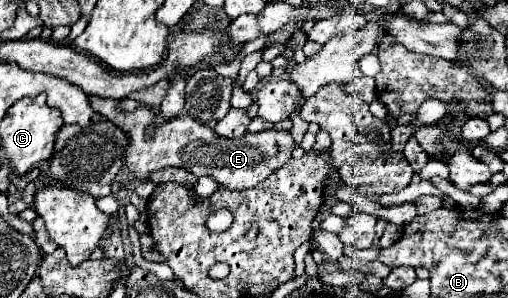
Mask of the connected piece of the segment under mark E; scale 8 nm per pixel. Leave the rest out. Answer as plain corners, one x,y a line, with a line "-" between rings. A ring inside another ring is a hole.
89,95
91,109
113,125
123,129
129,137
129,147
125,151
125,161
129,171
137,179
147,179
149,173
163,167
183,167
195,175
209,175
221,187
231,191
249,189
265,181
275,169
283,167
295,149
291,133
285,131
261,131
261,133
245,133
239,139
223,139
211,127
195,121
193,117
173,117
165,121
155,113
155,109
141,105
135,111
127,113
119,107
117,99
103,99
97,95
-
147,127
153,127
153,137
147,135

